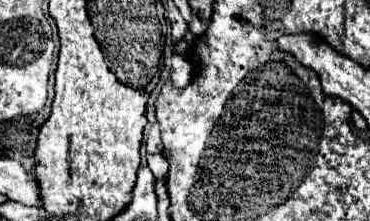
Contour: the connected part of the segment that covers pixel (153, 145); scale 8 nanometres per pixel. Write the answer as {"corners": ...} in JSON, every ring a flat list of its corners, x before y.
{"corners":[[155,122,147,136,147,154,161,154,161,152,163,152,163,142,159,136,159,124]]}

